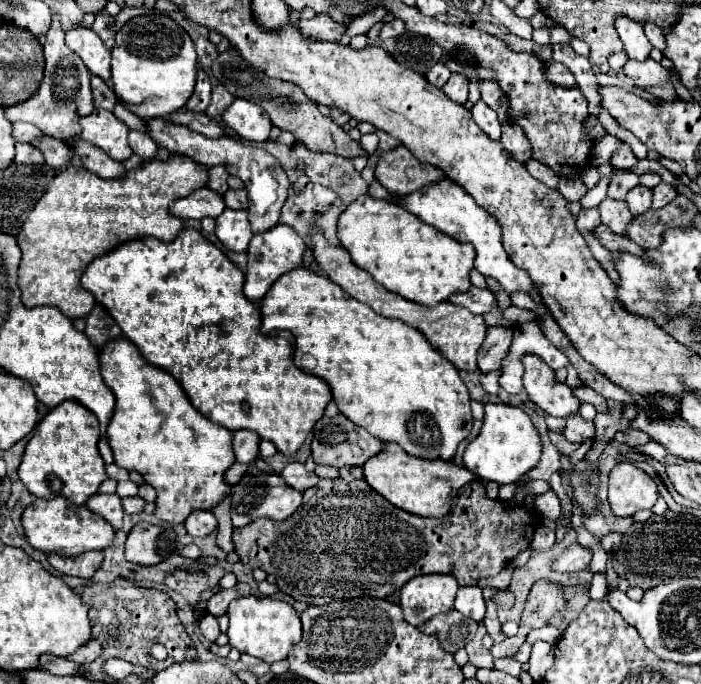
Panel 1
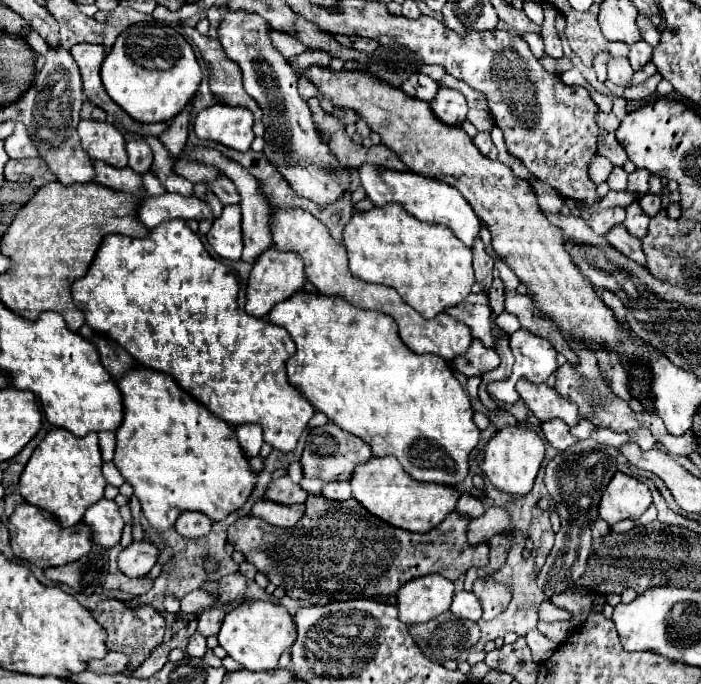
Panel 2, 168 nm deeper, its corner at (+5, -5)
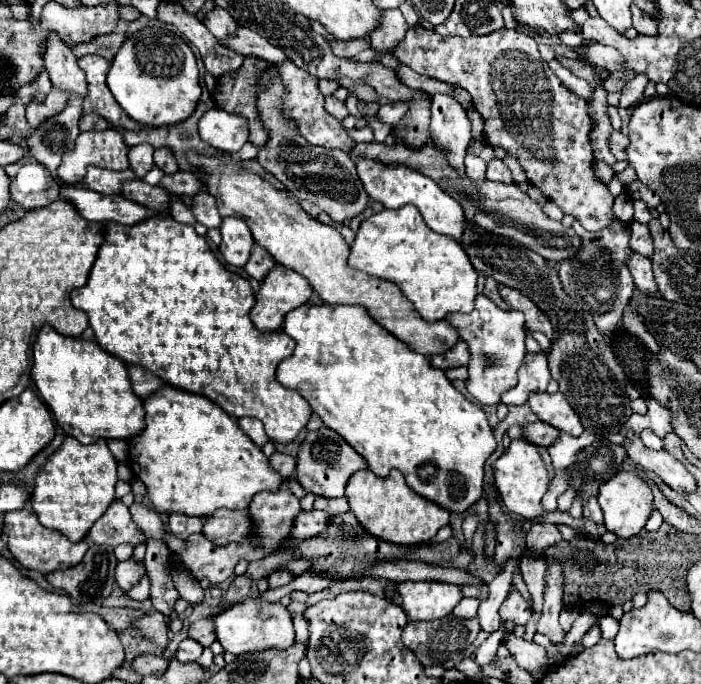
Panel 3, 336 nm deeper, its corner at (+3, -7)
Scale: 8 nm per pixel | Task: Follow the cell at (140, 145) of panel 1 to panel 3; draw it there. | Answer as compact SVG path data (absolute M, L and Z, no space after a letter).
M137 144L133 148L129 148L129 164L131 170L143 178L155 164L153 164L153 146L151 144Z

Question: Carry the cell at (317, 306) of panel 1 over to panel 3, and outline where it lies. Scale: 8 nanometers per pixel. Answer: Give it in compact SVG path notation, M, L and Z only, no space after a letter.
M303 304L285 316L283 332L295 342L293 356L277 366L277 378L285 388L297 390L323 420L323 424L345 438L359 452L369 470L379 478L387 478L391 470L399 470L407 486L429 502L463 514L483 494L483 466L495 452L497 442L487 416L481 408L465 400L453 388L445 372L431 368L425 356L409 350L401 340L383 330L361 306L309 306Z

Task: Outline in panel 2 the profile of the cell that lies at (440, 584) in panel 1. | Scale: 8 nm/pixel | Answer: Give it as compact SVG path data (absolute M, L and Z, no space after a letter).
M441 574L423 576L403 584L397 592L399 620L407 626L429 622L449 610L453 598L453 582Z

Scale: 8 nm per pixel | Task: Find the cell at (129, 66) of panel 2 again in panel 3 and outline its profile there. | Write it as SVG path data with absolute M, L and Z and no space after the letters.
M147 26L131 34L115 54L107 86L119 106L139 124L173 126L187 120L201 96L199 70L187 42L167 26Z

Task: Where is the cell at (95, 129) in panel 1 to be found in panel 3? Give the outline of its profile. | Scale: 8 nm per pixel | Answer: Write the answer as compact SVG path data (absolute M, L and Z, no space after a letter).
M113 128L103 132L81 132L75 140L75 148L63 156L59 178L65 184L79 184L81 178L85 178L87 166L127 170L127 150L123 136Z

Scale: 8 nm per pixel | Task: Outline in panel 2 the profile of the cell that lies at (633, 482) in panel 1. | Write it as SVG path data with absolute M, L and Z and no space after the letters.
M615 472L615 476L611 478L601 496L599 516L607 524L615 524L627 518L637 520L649 506L651 506L649 488L623 472Z

